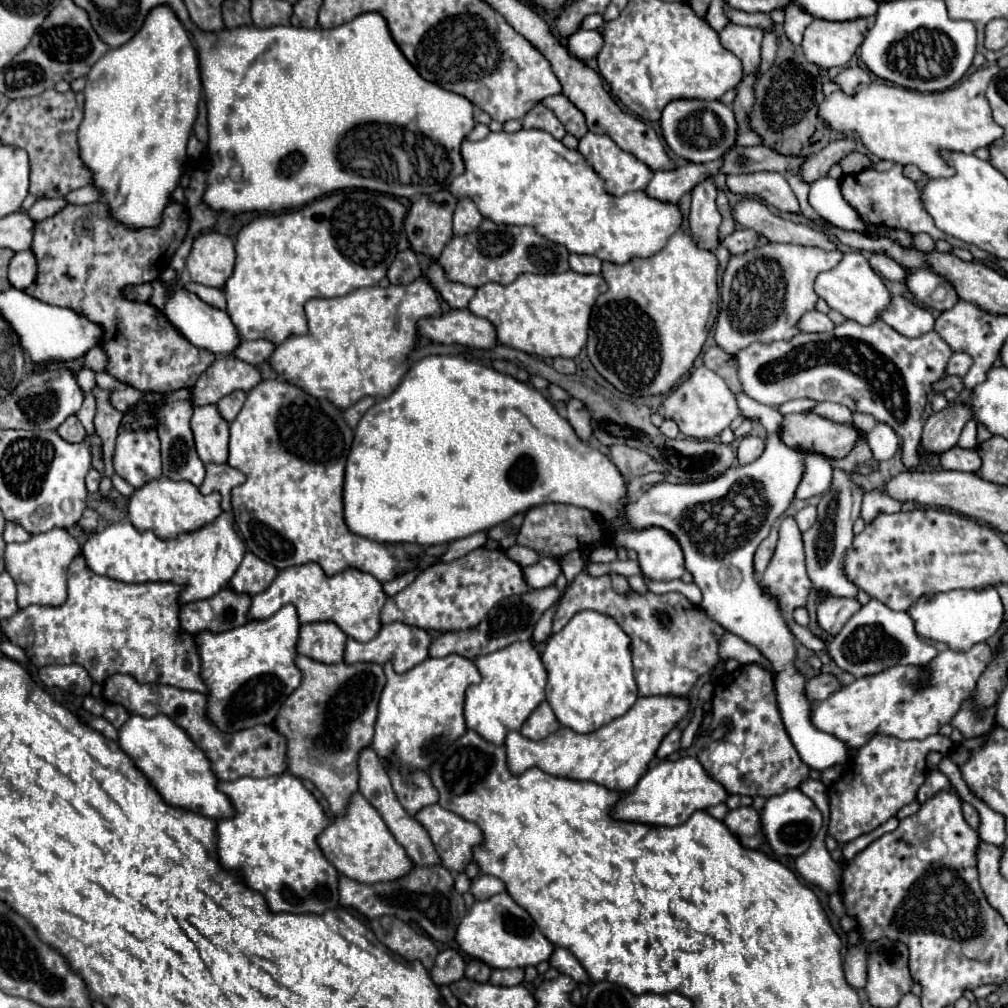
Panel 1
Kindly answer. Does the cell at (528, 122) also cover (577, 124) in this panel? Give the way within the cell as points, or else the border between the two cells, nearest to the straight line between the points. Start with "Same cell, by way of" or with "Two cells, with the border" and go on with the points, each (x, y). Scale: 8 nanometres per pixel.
Two cells, with the border (542, 102), (556, 115), (560, 123), (566, 128), (567, 133)

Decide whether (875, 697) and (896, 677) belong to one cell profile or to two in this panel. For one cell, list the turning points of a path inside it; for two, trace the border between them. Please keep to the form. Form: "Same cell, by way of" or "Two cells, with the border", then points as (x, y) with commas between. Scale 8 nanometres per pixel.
Same cell, by way of (879, 681)

